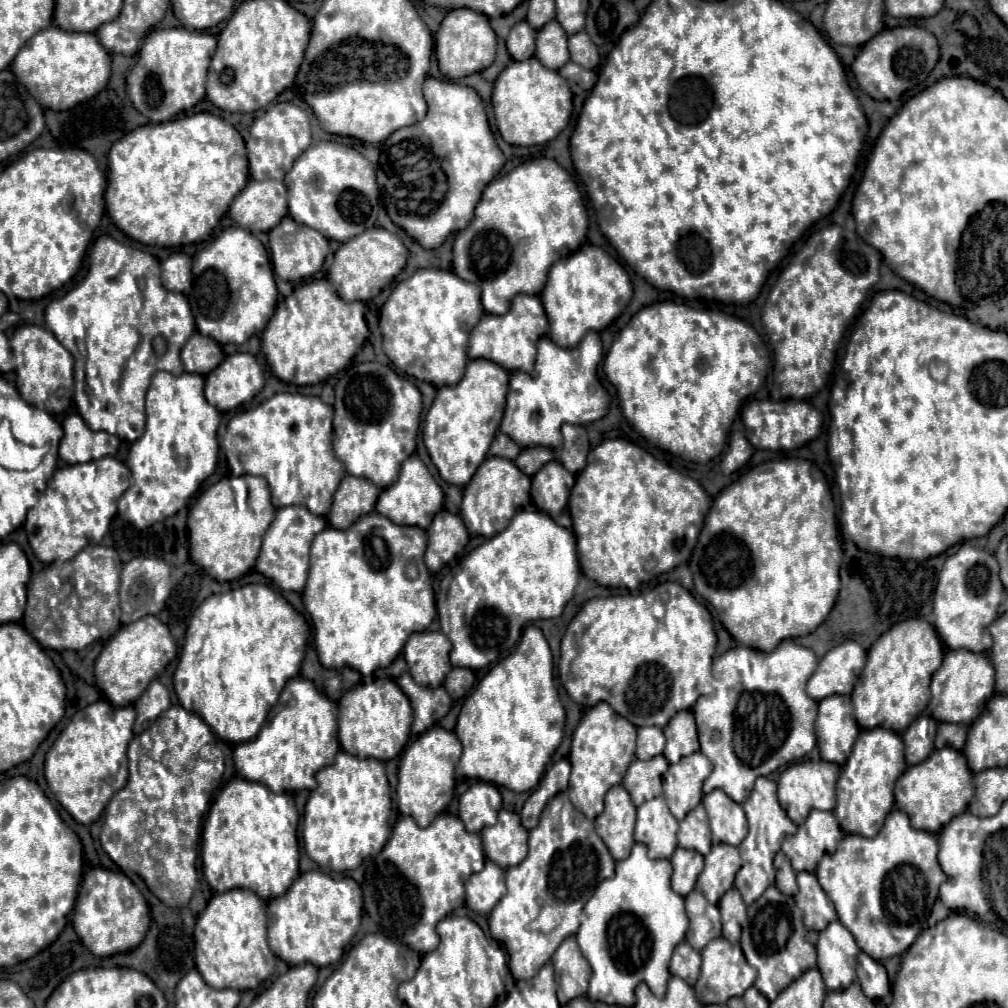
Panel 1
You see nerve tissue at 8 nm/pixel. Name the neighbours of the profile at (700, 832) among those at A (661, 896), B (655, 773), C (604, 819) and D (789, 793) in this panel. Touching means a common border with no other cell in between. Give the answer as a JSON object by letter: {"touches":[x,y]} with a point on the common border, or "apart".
{"A":"apart","B":"apart","C":"apart","D":"apart"}

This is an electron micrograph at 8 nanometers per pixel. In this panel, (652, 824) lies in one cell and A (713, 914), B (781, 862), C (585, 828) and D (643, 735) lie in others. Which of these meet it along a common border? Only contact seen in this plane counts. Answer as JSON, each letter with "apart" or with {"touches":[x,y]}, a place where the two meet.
{"A":"apart","B":"apart","C":"apart","D":"apart"}

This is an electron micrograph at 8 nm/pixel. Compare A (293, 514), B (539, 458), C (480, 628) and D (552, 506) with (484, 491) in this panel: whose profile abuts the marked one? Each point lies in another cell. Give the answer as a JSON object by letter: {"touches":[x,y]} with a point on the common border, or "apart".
{"A":"apart","B":{"touches":[520,469]},"C":{"touches":[508,523]},"D":{"touches":[529,490]}}

